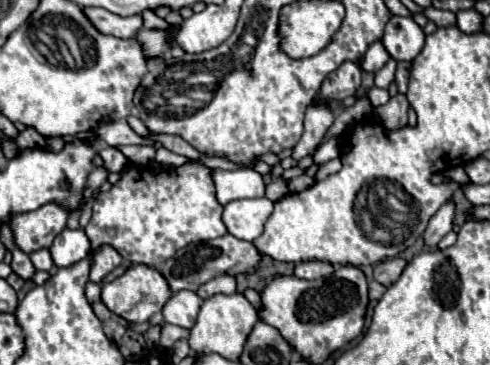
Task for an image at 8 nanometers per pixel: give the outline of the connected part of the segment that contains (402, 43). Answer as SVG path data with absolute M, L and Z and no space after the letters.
M392 16L384 28L382 44L396 62L412 62L424 46L424 32L412 18Z

